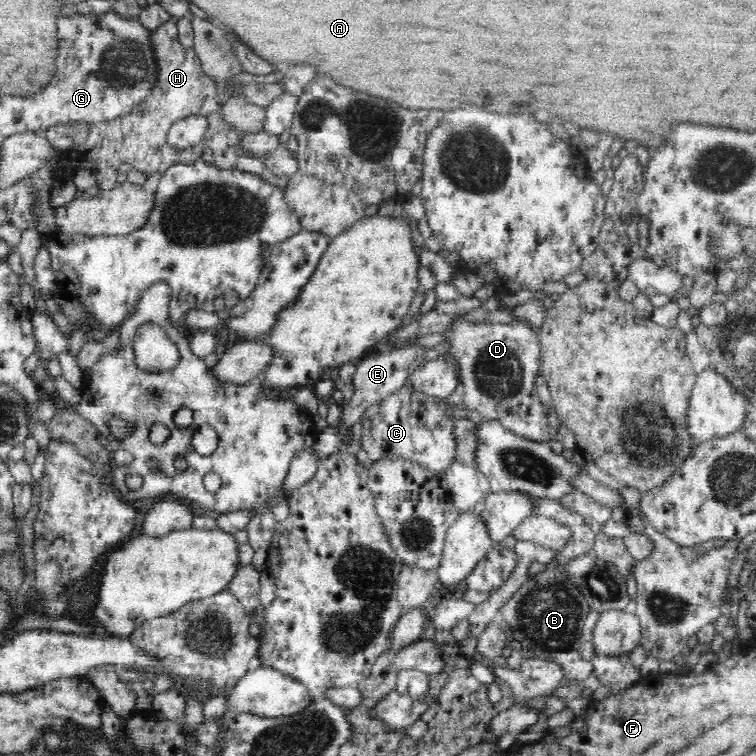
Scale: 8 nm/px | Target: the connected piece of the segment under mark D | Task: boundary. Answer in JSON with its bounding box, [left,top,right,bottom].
[441,320,552,444]

